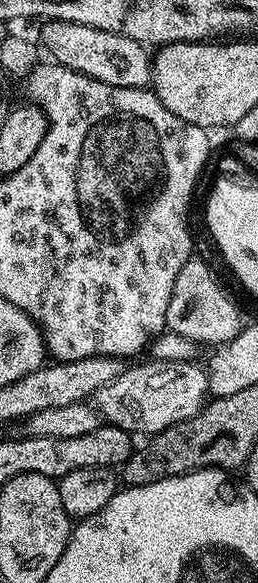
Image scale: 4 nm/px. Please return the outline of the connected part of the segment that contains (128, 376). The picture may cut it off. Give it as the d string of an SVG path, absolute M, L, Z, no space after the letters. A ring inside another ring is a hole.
M148 359L148 364L124 367L123 373L109 386L101 386L93 397L93 407L106 423L132 434L154 434L198 414L207 403L207 373L198 363L161 362Z

